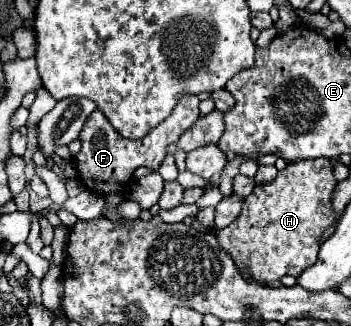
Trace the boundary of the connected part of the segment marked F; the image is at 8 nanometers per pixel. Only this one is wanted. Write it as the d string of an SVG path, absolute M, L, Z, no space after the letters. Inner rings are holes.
M185 95L179 105L173 109L173 113L161 121L161 125L157 125L151 133L147 133L143 139L137 139L137 141L131 141L131 139L125 139L121 137L113 125L107 121L107 117L99 111L93 111L83 129L81 129L81 135L79 135L79 141L81 141L81 151L73 157L75 161L75 167L79 171L79 179L81 183L95 191L95 193L101 193L105 197L111 197L111 195L123 195L125 191L125 185L129 183L129 179L133 177L135 169L145 165L145 167L151 167L153 171L161 165L161 161L165 159L167 155L167 147L171 143L177 143L179 137L183 135L183 131L187 131L195 121L199 119L199 99L195 95Z

